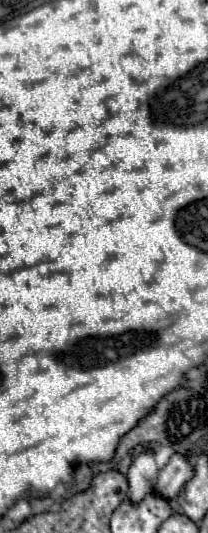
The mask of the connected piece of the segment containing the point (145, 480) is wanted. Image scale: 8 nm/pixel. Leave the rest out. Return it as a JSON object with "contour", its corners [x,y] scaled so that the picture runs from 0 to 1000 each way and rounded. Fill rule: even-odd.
{"contour":[[[726,846],[678,850],[620,876],[611,887],[611,902],[620,902],[620,936],[639,947],[678,944],[678,936],[697,929],[716,929],[745,914],[755,902],[755,872],[745,872],[745,857]]]}

